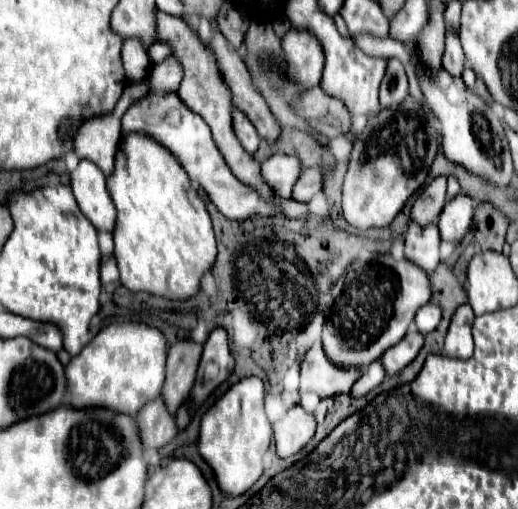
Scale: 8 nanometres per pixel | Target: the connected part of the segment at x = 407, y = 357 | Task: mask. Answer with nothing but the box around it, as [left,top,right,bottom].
[380,330,424,376]

